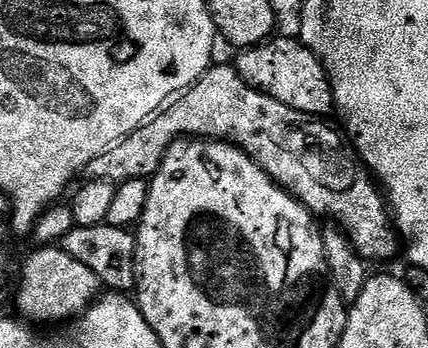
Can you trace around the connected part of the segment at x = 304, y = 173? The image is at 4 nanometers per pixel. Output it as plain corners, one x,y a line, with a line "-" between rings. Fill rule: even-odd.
230,63
223,64
220,68
212,66
174,103
164,107
146,124
123,137
121,142
105,150
105,154
93,158
93,162
89,162
89,166
85,169
85,176
87,180
108,180
110,184
116,186
124,184
127,180
147,180
155,175
169,146
175,140
206,138
230,142
241,149
248,158
257,161
269,179
302,202
316,217
328,216
331,219
328,221
342,228
349,242
357,250
357,254
364,260
374,262
393,259
398,252
400,255
401,237
393,223
393,213
386,195
381,191
367,165
346,143
343,145
339,141
337,133
330,132
323,124
326,123
309,122
308,117
285,106
285,102
277,102
277,98
269,98
264,92
258,92
256,88
243,81
239,71

